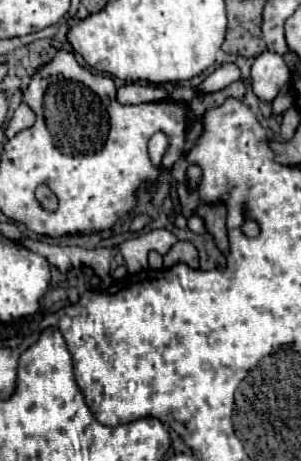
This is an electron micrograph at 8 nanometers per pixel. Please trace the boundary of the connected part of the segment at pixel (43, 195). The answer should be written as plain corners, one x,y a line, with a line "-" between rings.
38,186
38,194
36,194
36,200
40,202
42,208
54,212
56,210
56,196
52,194
52,190
48,186

